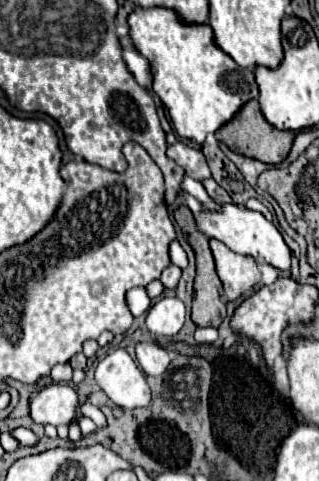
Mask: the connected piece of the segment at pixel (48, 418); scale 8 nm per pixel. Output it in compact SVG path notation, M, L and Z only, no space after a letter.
M44 386L30 402L30 416L36 424L68 424L76 416L78 394L70 386Z

